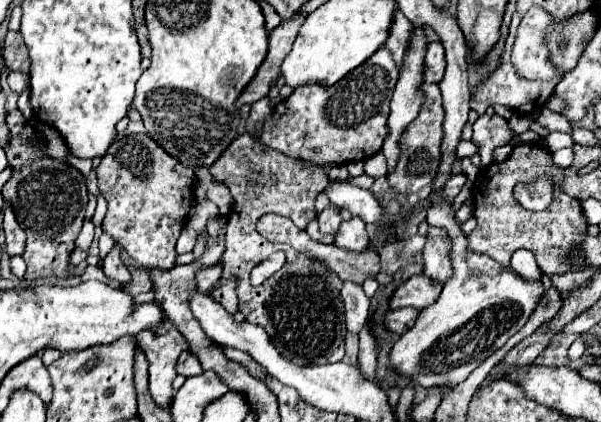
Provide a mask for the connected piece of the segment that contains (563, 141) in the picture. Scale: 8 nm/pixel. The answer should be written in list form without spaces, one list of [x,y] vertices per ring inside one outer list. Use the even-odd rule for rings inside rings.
[[[554,131],[546,137],[546,145],[550,151],[556,151],[556,149],[562,149],[562,147],[572,147],[574,141],[568,133],[560,133],[560,131]]]

